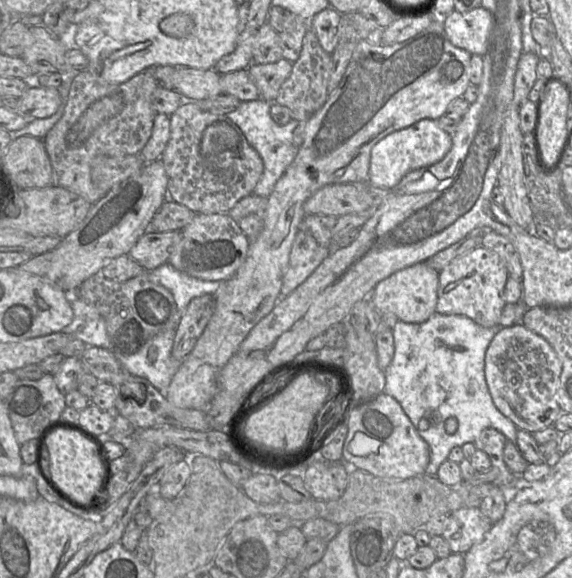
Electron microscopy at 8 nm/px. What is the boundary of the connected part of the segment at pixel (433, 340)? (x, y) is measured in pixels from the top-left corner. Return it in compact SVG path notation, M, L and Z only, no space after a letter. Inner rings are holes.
M434 312L421 323L398 320L392 328L395 353L390 365L384 371L386 380L384 392L398 401L418 434L429 445L430 462L426 474L436 475L441 464L448 460L452 448L462 447L468 442L474 443L485 428L500 431L516 445L518 428L495 406L485 378L486 351L501 328L500 325L481 326L464 315L438 312ZM450 417L455 417L458 421L457 431L453 434L448 434L445 430L445 422Z

